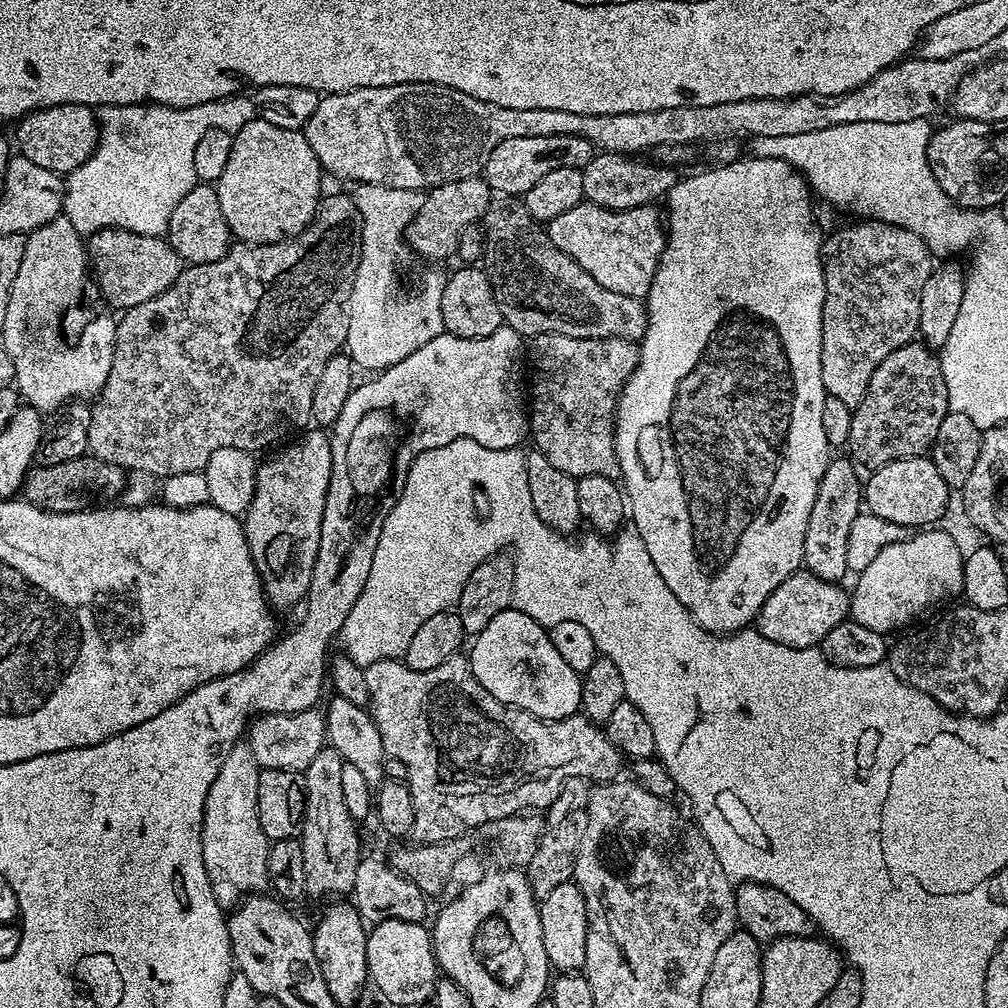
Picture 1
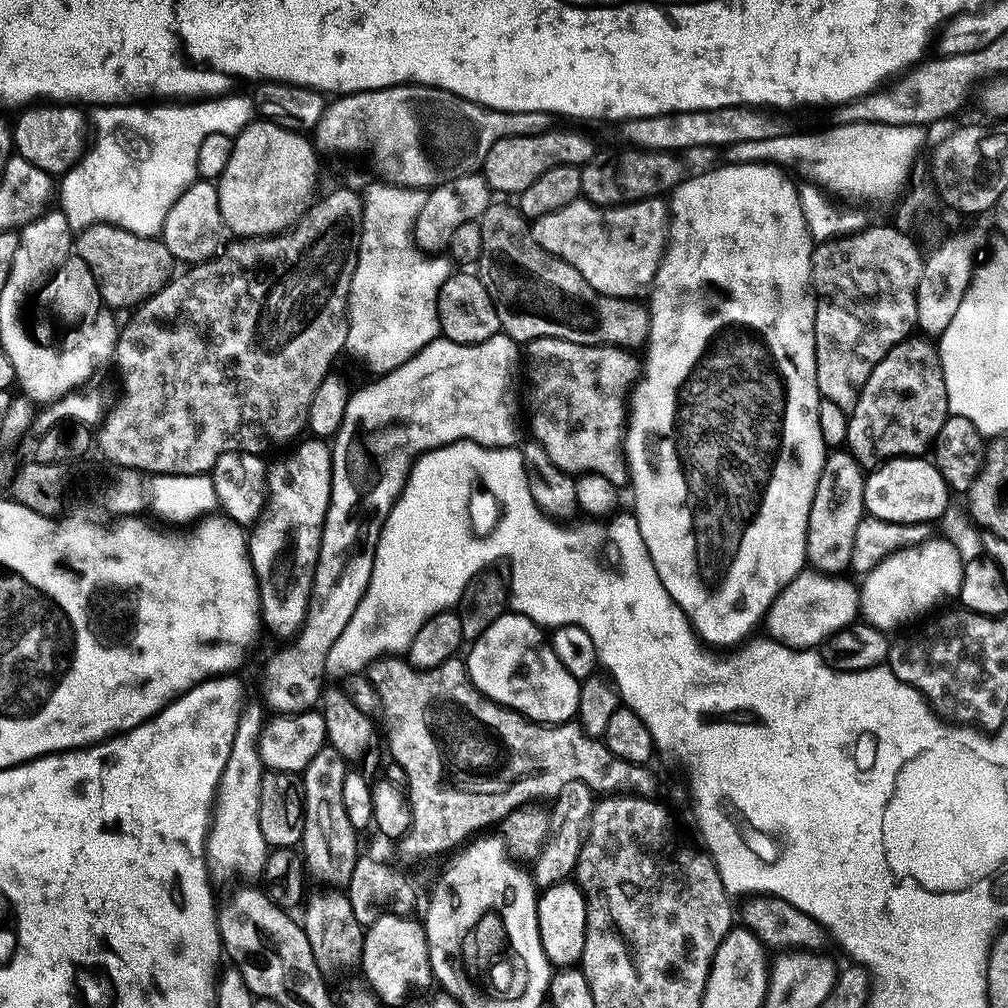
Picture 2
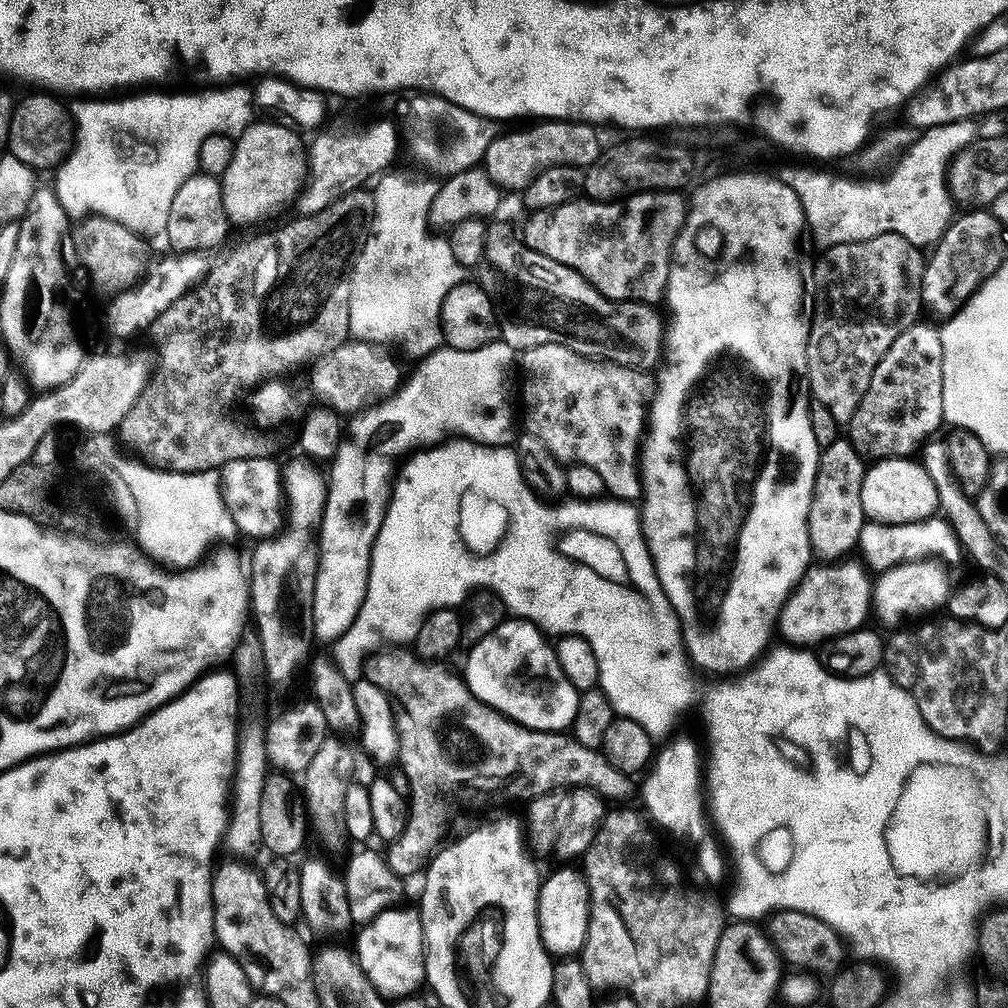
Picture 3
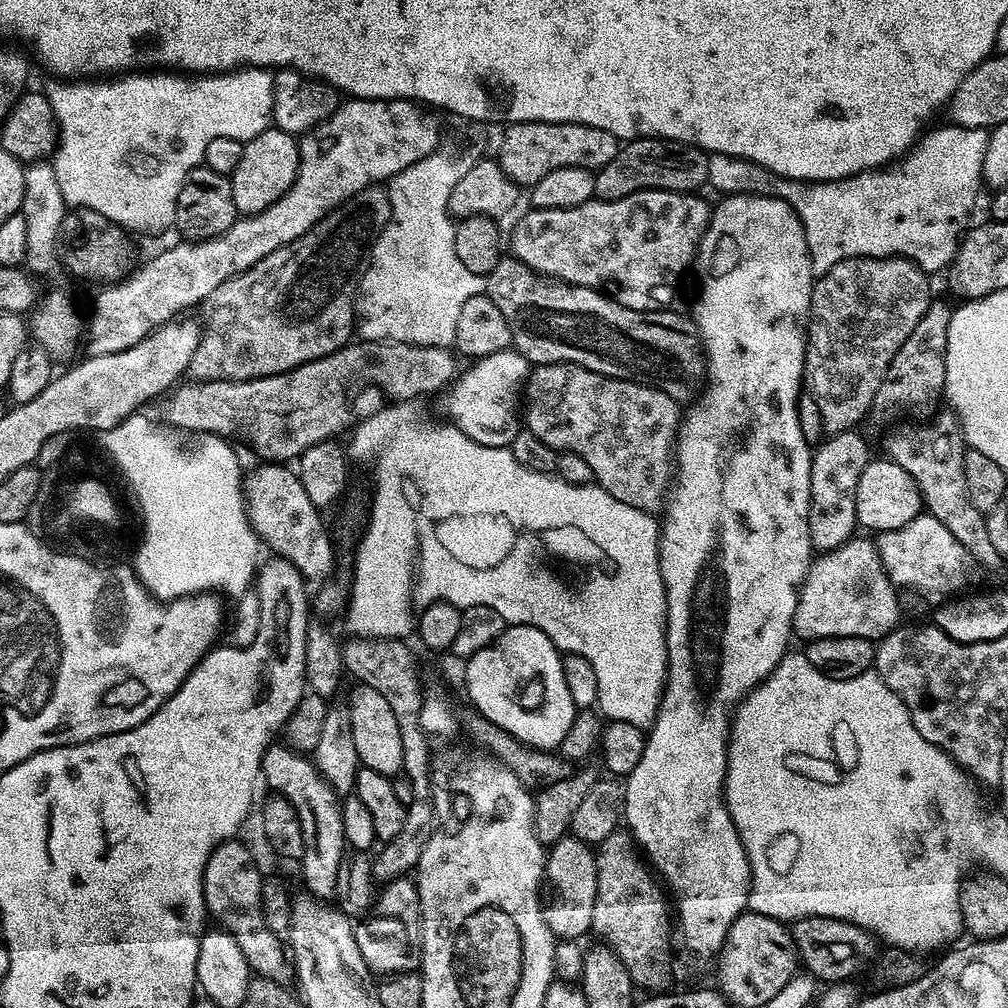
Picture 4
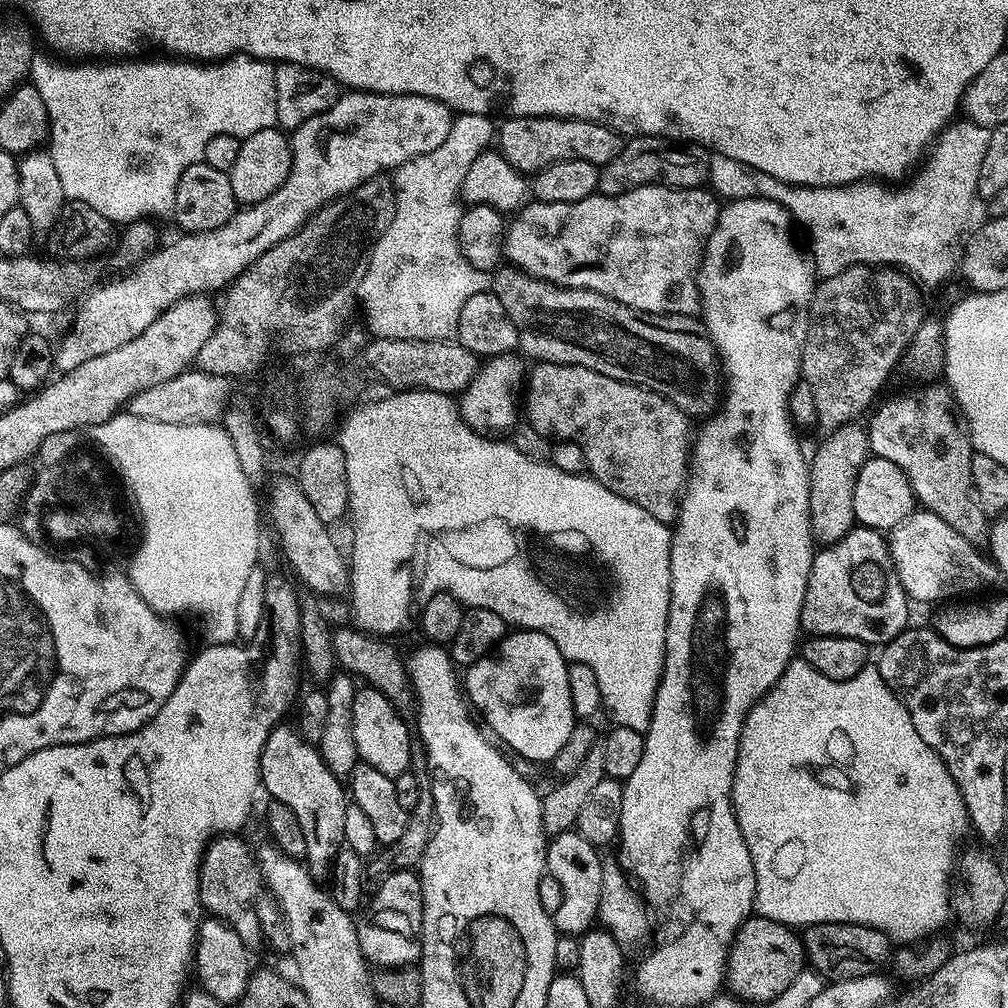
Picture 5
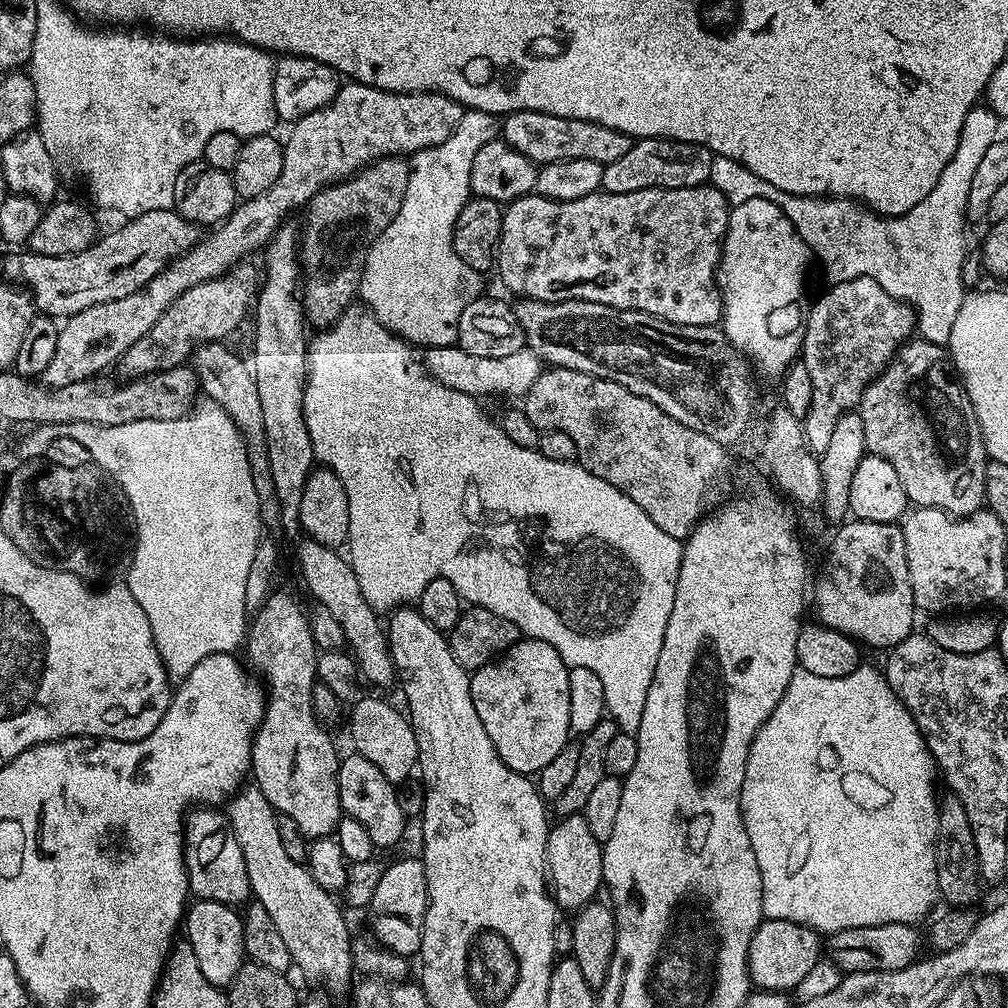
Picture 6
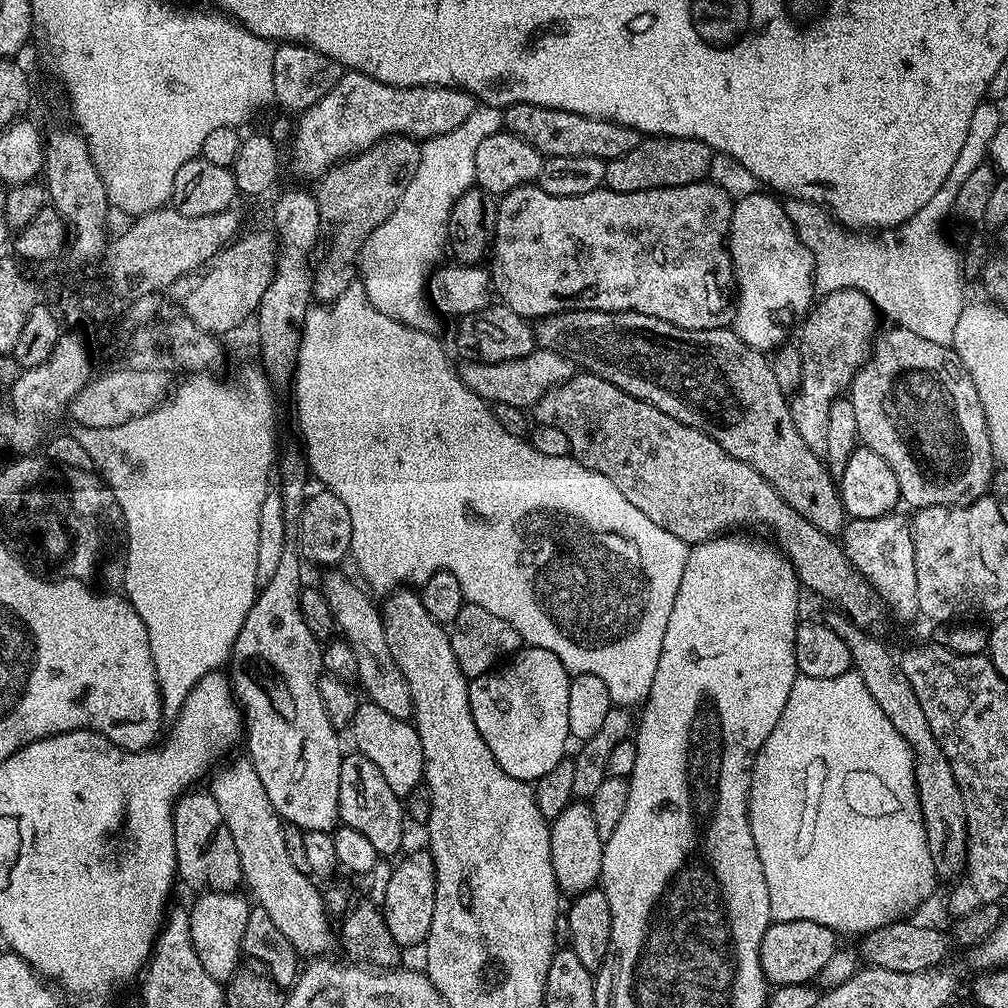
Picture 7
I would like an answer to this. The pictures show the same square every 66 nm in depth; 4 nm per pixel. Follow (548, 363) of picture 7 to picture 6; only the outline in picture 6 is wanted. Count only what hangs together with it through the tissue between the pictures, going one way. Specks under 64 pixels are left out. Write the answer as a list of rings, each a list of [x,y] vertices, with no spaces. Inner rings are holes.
[[[459,346],[451,348],[430,348],[426,352],[428,371],[438,382],[450,386],[452,390],[462,390],[477,398],[484,396],[516,396],[523,398],[538,382],[542,371],[540,355],[530,347],[519,348],[506,358],[481,358],[479,354],[466,354]]]

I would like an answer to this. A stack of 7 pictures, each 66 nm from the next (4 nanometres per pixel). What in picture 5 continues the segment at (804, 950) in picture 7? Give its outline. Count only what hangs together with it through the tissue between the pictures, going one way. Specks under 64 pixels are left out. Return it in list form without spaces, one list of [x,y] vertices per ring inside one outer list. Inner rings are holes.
[[[751,915],[744,921],[744,925],[736,931],[736,941],[732,944],[732,951],[728,956],[728,975],[726,977],[727,987],[733,988],[735,995],[740,1000],[764,1006],[769,1000],[777,998],[782,990],[798,977],[800,971],[806,968],[806,953],[804,942],[799,935],[796,936],[787,924],[779,924],[765,916]]]

